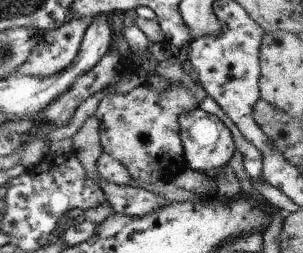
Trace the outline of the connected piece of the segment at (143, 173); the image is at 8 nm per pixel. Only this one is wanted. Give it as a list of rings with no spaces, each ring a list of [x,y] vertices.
[[[170,82],[169,90],[157,94],[146,84],[123,94],[109,92],[97,102],[93,112],[98,124],[99,144],[107,153],[125,167],[135,181],[153,184],[157,180],[170,182],[186,168],[183,147],[179,140],[177,116],[197,108],[197,100],[179,82]]]

